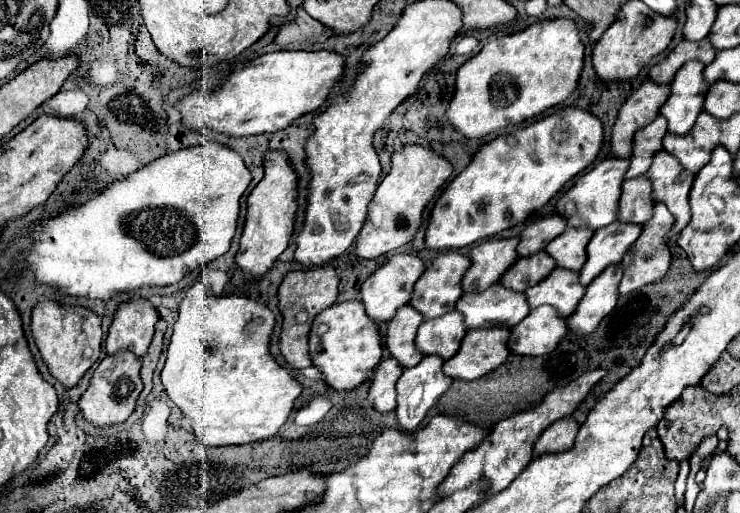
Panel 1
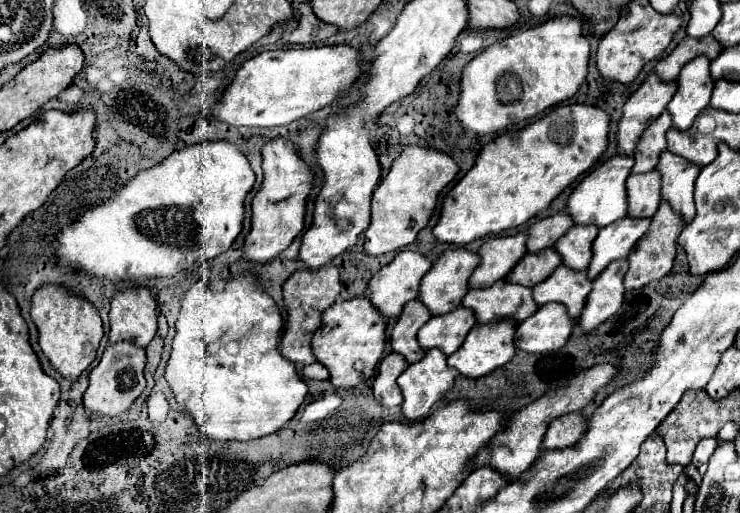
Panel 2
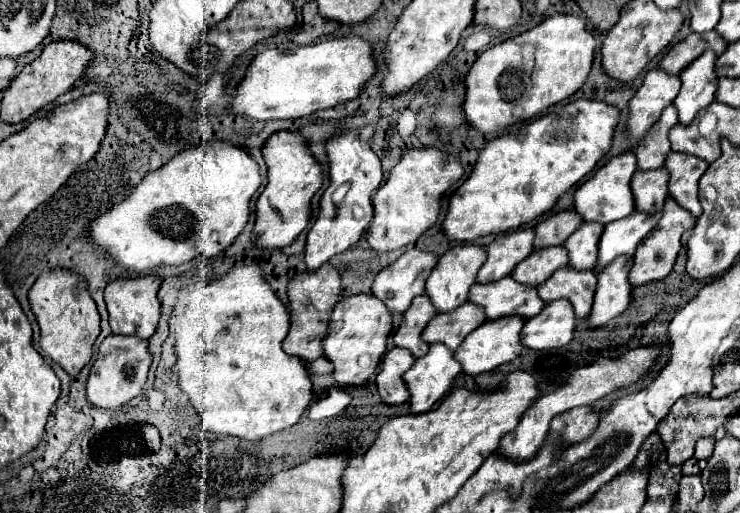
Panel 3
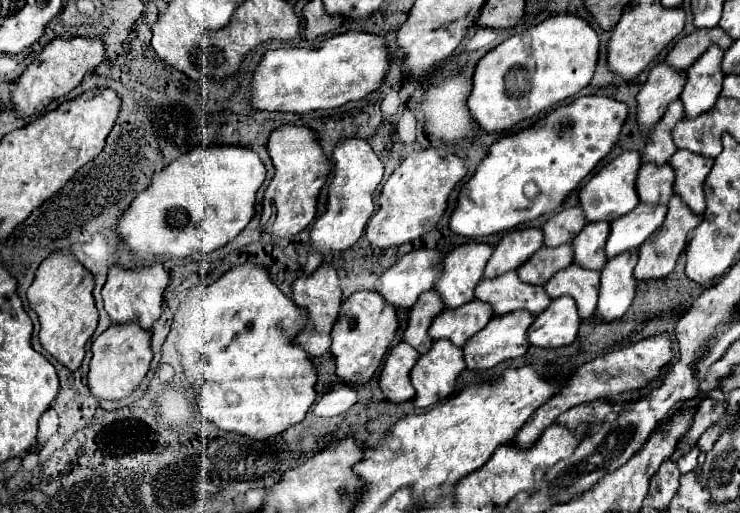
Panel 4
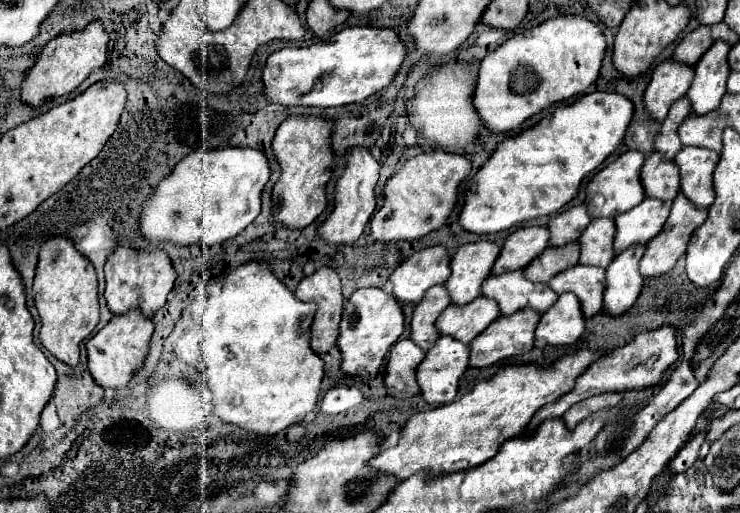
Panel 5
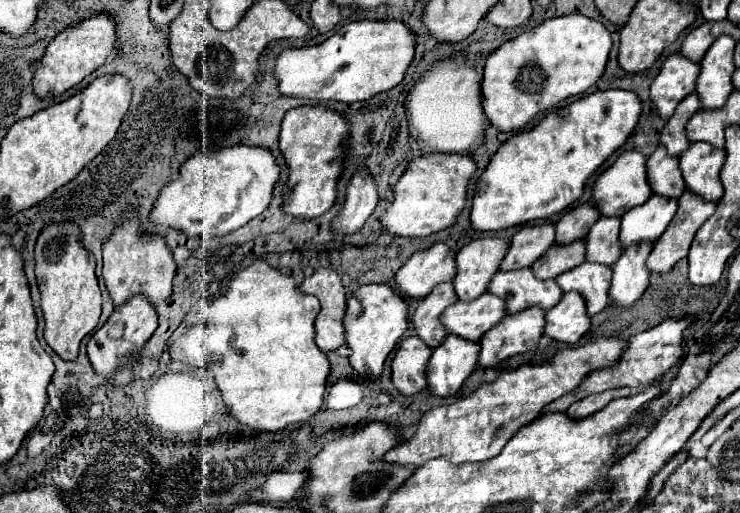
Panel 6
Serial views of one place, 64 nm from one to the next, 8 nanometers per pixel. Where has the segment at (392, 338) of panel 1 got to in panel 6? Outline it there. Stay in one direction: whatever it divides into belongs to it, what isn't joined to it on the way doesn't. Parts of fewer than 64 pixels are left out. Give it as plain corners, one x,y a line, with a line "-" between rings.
448,282
448,284
438,284
436,288
432,288
432,292
418,302
418,308
412,316
412,324
414,324
416,336
424,340
428,348
436,348
444,340
446,330
440,324
440,314
444,312
444,308
448,308
456,300
458,298
454,294
454,288

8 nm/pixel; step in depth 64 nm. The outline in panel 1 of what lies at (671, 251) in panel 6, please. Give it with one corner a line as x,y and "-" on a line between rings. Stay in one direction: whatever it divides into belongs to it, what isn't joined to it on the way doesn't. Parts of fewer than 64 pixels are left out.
660,202
654,204
654,214
652,214
652,218
644,224
642,234
638,236
638,240
632,244
632,248
626,252
626,256
624,256
624,260
622,260
624,276
622,276
622,282
620,282
620,286
618,286
620,296
624,296
624,294
628,294
628,292
634,292
634,290
640,290
640,288
646,286
646,284
658,282
658,280
666,274
666,270
668,270
668,266
670,266
670,250
668,250
668,246
664,244
664,236
666,236
666,232
672,228
672,224
674,224
674,218
672,218
672,214
668,212
668,208
666,208
664,204
660,204

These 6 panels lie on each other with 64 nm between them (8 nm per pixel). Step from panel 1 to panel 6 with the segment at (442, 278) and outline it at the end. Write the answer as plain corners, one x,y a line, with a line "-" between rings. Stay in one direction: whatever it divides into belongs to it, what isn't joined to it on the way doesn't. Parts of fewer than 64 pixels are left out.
482,238
466,244
456,256
456,276
452,280
460,302
476,300
486,292
492,274
498,270
508,242
502,238

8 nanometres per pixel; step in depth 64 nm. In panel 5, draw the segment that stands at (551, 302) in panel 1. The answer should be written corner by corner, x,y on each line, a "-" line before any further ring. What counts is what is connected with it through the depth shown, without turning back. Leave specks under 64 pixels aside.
576,264
556,274
548,284
556,294
564,294
564,292
576,294
586,318
598,314
602,308
602,292
606,286
604,268

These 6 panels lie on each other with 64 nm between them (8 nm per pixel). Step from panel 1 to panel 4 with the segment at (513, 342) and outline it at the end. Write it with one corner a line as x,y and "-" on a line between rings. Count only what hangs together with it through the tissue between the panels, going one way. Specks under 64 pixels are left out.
560,296
550,302
550,306
534,318
532,326
526,332
526,338
532,346
540,348
558,348
574,342
580,326
580,316
576,304
570,296

